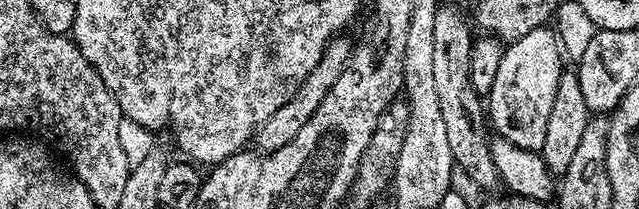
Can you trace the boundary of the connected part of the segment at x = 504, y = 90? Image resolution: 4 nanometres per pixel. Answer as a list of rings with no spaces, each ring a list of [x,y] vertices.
[[[542,27],[523,35],[501,54],[499,71],[495,75],[495,83],[487,98],[487,117],[492,128],[497,128],[496,136],[502,141],[510,141],[520,149],[540,151],[543,138],[547,136],[547,118],[551,115],[551,103],[555,101],[557,83],[563,72],[563,50],[552,28]]]

